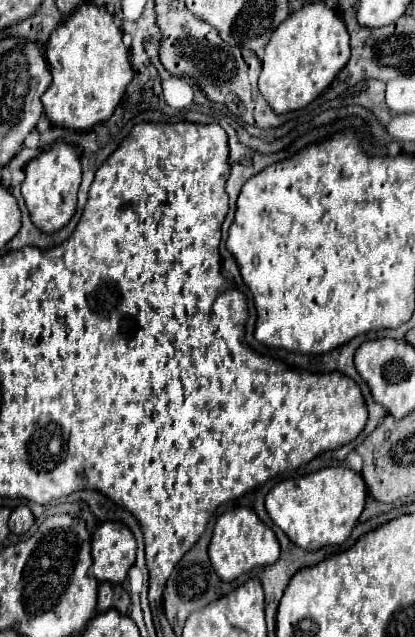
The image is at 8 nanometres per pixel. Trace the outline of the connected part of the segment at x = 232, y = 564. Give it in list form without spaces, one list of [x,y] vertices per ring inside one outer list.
[[[239,507],[217,519],[209,543],[209,553],[215,573],[221,577],[221,581],[229,583],[235,581],[239,575],[251,571],[253,567],[275,563],[279,559],[279,543],[275,539],[275,533],[255,515],[253,509]]]

